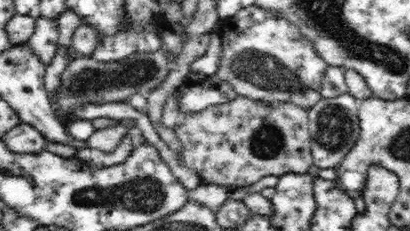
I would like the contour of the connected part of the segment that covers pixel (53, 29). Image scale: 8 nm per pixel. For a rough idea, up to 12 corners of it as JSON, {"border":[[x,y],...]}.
{"border":[[36,19],[27,42],[44,66],[59,46],[59,20]]}

